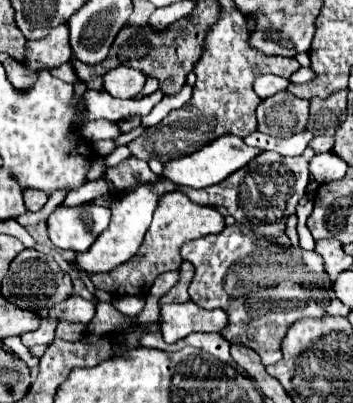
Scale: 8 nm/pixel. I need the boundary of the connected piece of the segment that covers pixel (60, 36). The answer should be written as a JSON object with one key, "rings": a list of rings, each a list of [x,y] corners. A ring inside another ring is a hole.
{"rings":[[[62,24],[42,40],[26,42],[26,58],[22,60],[24,66],[28,66],[32,72],[40,70],[52,70],[60,64],[66,64],[72,56],[72,48],[68,42],[68,26]]]}

